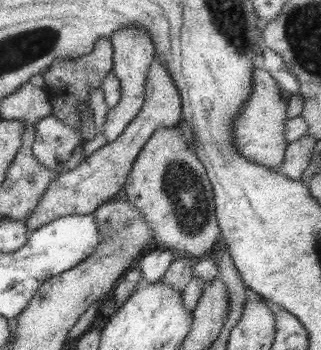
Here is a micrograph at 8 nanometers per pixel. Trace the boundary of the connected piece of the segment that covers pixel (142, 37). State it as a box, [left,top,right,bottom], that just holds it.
[102,26,155,143]

